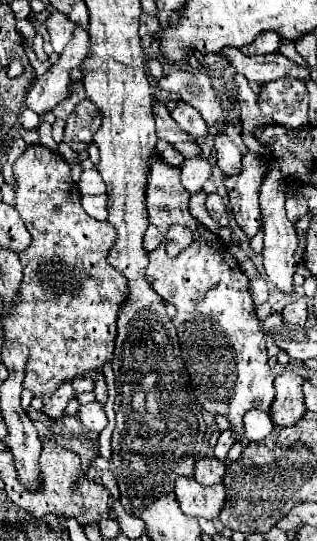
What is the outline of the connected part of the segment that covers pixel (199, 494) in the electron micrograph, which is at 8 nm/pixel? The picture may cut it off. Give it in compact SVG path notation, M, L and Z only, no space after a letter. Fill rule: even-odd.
M177 479L175 495L179 507L189 517L203 517L207 521L215 519L225 505L225 487L213 485L203 487L195 479Z

